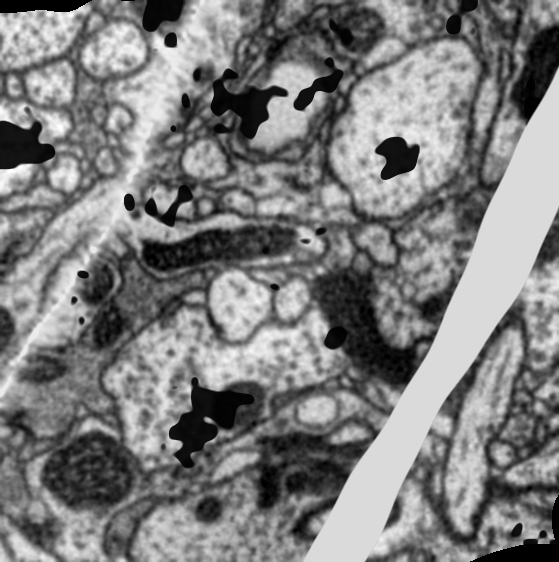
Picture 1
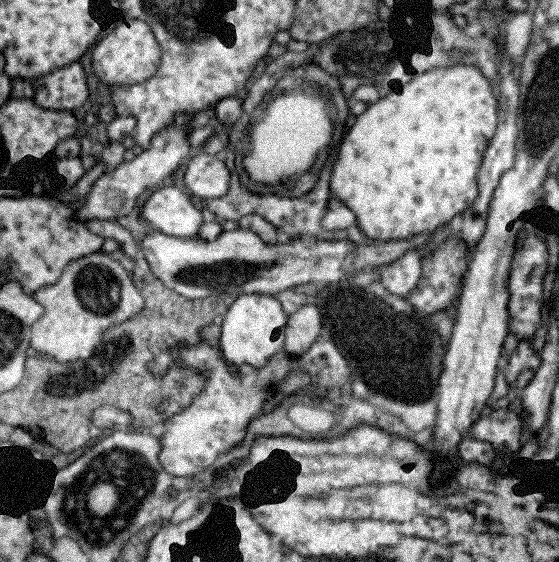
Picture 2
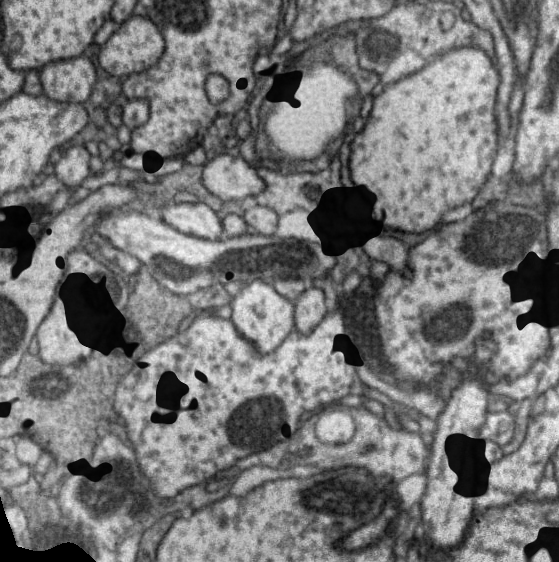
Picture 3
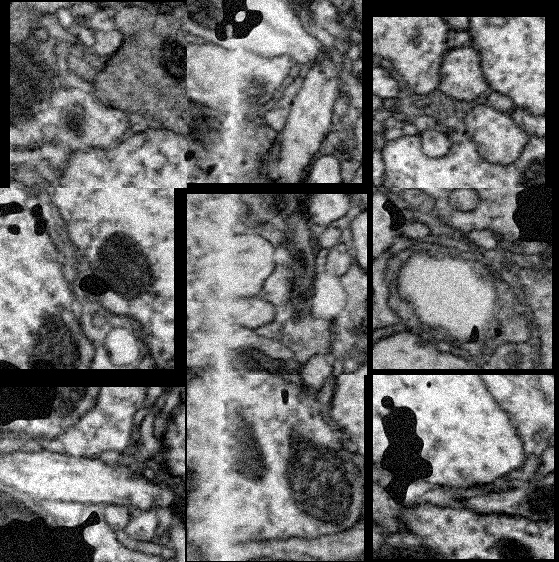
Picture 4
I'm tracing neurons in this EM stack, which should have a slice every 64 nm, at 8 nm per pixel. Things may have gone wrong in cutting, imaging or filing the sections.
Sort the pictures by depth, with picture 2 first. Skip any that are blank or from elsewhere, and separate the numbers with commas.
2, 1, 3, 4

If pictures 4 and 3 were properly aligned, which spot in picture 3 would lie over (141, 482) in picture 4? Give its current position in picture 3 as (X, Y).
(455, 424)

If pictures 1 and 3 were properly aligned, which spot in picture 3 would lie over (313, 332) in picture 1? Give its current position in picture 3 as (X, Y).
(326, 346)

